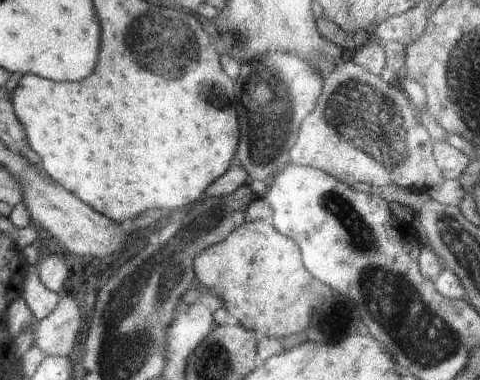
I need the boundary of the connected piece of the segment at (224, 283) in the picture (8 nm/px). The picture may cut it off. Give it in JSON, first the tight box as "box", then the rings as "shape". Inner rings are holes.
{"box":[193,221,331,337],"shape":[[[244,221],[223,241],[197,253],[193,269],[202,289],[215,291],[239,323],[263,331],[267,337],[291,337],[303,331],[313,307],[319,307],[331,295],[327,285],[305,271],[297,243],[265,221]]]}

